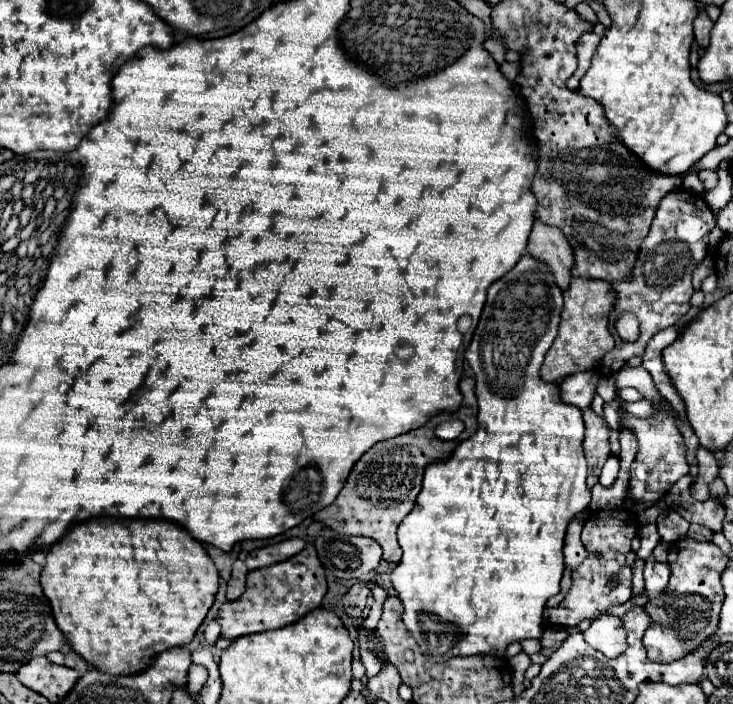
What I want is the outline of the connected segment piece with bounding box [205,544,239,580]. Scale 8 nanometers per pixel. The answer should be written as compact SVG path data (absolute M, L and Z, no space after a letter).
M205 544L205 550L209 552L209 556L215 562L215 566L217 566L217 570L219 570L219 574L221 574L223 580L229 580L229 576L231 576L231 564L233 564L233 560L237 556L237 548L239 548L239 544L231 552L223 552L217 546Z

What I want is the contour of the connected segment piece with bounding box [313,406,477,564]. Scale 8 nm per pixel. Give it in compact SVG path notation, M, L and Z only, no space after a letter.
M473 406L473 416L463 418L465 430L457 440L439 440L435 436L435 428L427 424L413 432L405 432L385 442L377 442L369 452L361 456L361 460L357 460L337 500L329 508L315 512L313 518L317 522L323 522L335 532L351 534L351 536L359 534L359 536L369 536L377 540L383 548L383 560L393 562L393 564L399 562L401 548L397 544L397 528L401 520L409 514L409 510L413 510L415 506L415 498L421 490L421 478L423 478L425 466L433 460L449 456L449 452L461 440L469 438L475 432L477 428L475 414L477 414L477 408Z

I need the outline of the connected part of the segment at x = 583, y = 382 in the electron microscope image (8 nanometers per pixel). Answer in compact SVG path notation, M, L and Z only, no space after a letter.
M585 370L577 372L573 376L567 376L561 380L561 400L567 404L573 404L581 410L591 406L591 400L595 396L595 388L601 374L597 370Z

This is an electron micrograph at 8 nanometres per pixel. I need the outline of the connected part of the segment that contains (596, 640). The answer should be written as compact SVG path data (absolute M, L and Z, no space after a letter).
M599 616L591 622L591 628L583 632L583 636L595 650L603 652L607 658L615 658L627 648L625 626L621 624L619 616Z

